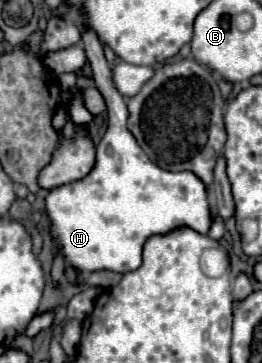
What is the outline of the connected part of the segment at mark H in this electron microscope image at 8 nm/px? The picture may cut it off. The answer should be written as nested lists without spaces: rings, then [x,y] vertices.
[[[81,23],[81,41],[93,69],[95,87],[107,101],[109,127],[99,143],[93,171],[85,179],[51,189],[45,199],[47,213],[51,217],[55,245],[75,269],[129,273],[139,267],[143,243],[151,235],[169,233],[177,227],[191,227],[207,235],[213,225],[211,203],[205,183],[191,171],[165,171],[145,155],[125,125],[127,107],[113,85],[111,67],[103,55],[103,43],[85,23]]]

